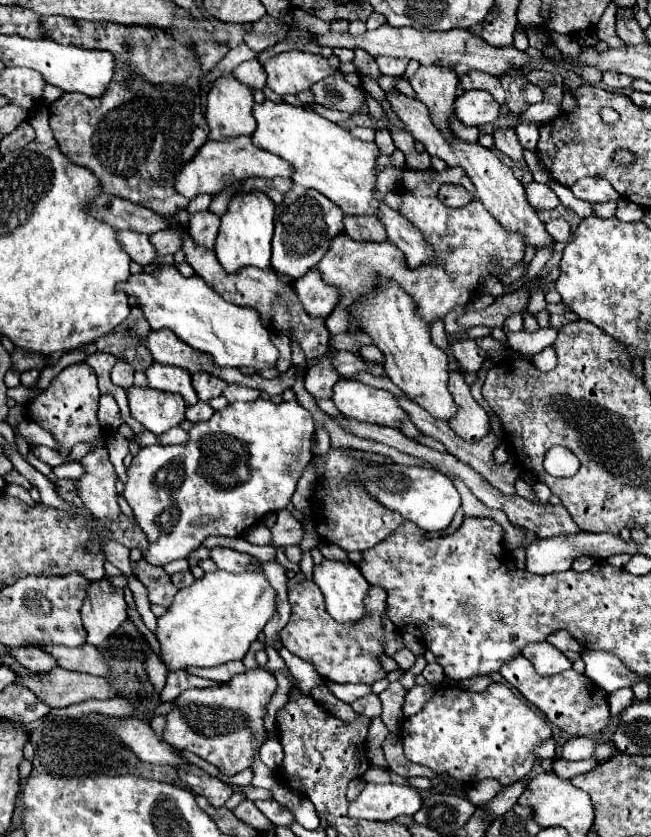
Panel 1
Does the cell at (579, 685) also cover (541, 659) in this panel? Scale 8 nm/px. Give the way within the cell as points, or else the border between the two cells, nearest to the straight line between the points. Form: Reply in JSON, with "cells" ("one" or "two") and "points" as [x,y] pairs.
{"cells":"two","points":[[522,654],[532,663],[538,675],[544,677],[559,675],[568,669],[573,669]]}

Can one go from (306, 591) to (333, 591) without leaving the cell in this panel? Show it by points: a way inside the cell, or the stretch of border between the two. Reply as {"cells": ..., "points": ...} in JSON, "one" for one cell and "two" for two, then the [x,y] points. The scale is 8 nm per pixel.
{"cells":"two","points":[[313,581],[320,588],[321,594],[324,596],[326,611],[332,616],[333,622],[338,622],[340,625],[352,625],[352,623],[360,621]]}

